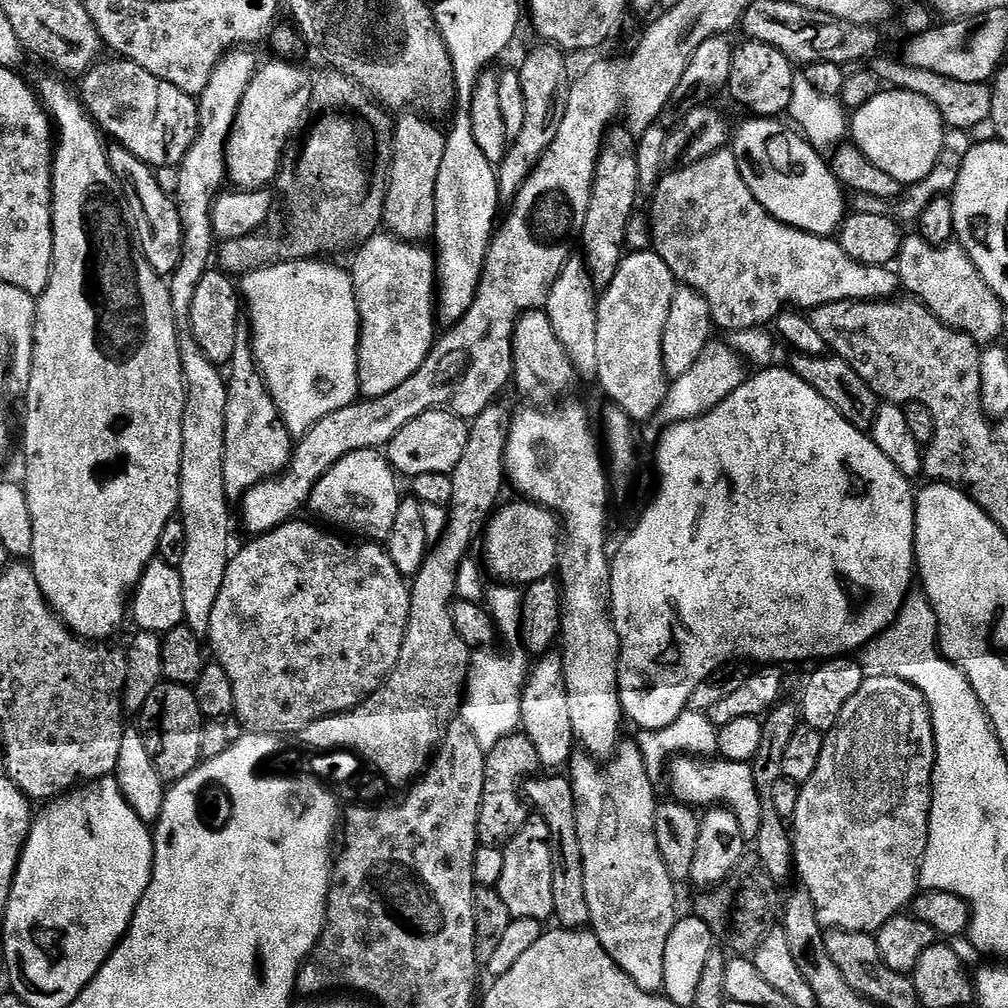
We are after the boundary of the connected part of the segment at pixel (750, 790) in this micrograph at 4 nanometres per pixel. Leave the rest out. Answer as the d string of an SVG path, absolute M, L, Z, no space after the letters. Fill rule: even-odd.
M681 754L667 765L668 788L672 791L671 799L678 804L686 804L697 810L707 810L717 803L716 792L723 803L735 812L740 820L745 841L755 841L758 830L762 826L762 802L759 798L758 786L752 764L724 762L716 772L717 761L712 758L700 759Z

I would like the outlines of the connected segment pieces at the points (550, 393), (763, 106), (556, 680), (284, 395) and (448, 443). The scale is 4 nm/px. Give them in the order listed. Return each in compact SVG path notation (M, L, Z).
M547 311L525 312L516 324L512 339L512 380L514 388L516 384L517 390L532 406L555 405L564 398L559 396L566 395L571 390L572 383L578 380L576 367L572 365L564 344L558 342L558 334L554 334L554 326Z
M745 39L744 44L737 43L734 47L734 58L730 62L730 78L726 85L729 92L744 108L749 108L756 118L780 118L790 106L790 98L794 90L794 78L797 69L791 60L774 46L766 42Z
M544 654L531 665L527 680L524 681L520 728L523 735L534 742L538 750L541 769L560 770L569 763L578 741L574 734L574 722L570 722L570 698L566 694L566 678L559 655Z
M303 258L304 260L288 260L278 264L270 264L265 267L247 273L242 280L242 300L246 305L246 316L250 321L252 330L252 352L256 355L256 362L260 366L260 373L264 375L266 386L278 406L280 416L288 428L288 433L294 438L304 436L326 414L334 414L334 410L342 410L346 406L355 404L360 396L360 383L358 382L358 346L360 345L360 315L358 314L358 302L354 294L352 277L347 271L335 268L332 264L323 264L320 258Z
M436 408L432 412L414 418L388 443L386 457L401 477L411 478L418 474L451 474L466 450L468 424L453 412Z

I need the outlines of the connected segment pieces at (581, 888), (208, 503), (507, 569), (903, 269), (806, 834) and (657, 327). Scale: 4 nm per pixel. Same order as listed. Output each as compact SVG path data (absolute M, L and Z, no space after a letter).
M540 774L524 786L527 803L538 811L539 819L546 822L552 835L552 861L554 862L555 923L561 928L584 930L589 927L590 905L586 902L586 874L582 866L582 846L578 842L578 818L574 802L574 786L564 774Z
M237 46L225 54L214 66L210 78L206 82L206 90L202 90L198 97L200 110L200 128L196 132L196 140L190 150L184 155L184 161L179 164L178 190L174 194L176 209L182 218L182 234L184 235L184 249L182 258L178 262L175 272L170 277L168 293L170 302L174 306L176 319L176 333L180 339L180 357L184 371L184 417L182 418L182 466L180 467L180 507L178 519L182 526L186 526L186 551L182 554L182 562L178 565L182 578L182 598L184 599L184 623L197 632L207 633L210 626L210 614L214 614L214 602L218 602L218 593L222 590L222 581L226 578L226 570L230 559L228 552L228 531L231 530L232 516L228 513L230 501L228 491L222 478L222 462L224 461L224 439L226 438L226 394L228 381L225 373L202 352L202 346L192 336L190 326L190 305L194 302L194 293L198 290L198 282L210 271L214 260L214 237L212 235L212 204L218 193L226 184L226 169L224 155L228 145L228 136L236 121L238 110L242 106L242 98L246 94L246 86L250 86L252 76L258 67L255 51L244 46Z
M517 499L517 504L505 503L497 507L488 521L488 527L482 533L482 544L484 540L484 564L492 576L497 576L497 581L509 586L527 586L544 580L553 575L560 567L562 555L562 521L551 508L541 508L530 500Z
M918 234L905 235L894 261L894 271L900 277L903 291L925 304L946 326L965 332L981 346L1001 339L1006 305L986 286L982 274L978 274L974 262L970 262L959 244L928 244Z
M870 676L858 686L858 694L846 702L838 722L826 733L822 746L822 758L818 758L818 770L802 785L798 798L798 810L790 820L794 872L802 883L803 891L810 894L816 907L816 922L821 929L841 928L851 932L879 932L890 918L901 915L918 895L920 864L924 861L928 845L928 823L932 809L932 771L936 765L936 739L932 729L932 715L924 695L910 682L897 676Z
M655 250L629 251L614 274L614 282L603 289L598 310L598 366L595 379L600 380L611 403L616 404L637 422L651 420L668 393L664 375L662 334L678 281L670 266L662 262Z

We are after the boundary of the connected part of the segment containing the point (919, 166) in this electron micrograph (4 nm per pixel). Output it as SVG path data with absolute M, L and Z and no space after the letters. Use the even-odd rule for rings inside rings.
M881 90L874 98L870 98L870 102L866 102L866 106L855 109L850 116L851 143L862 155L870 158L878 170L886 170L886 174L890 174L890 178L897 180L901 186L918 183L934 170L942 151L945 131L946 125L934 102L928 101L922 94L901 90Z

